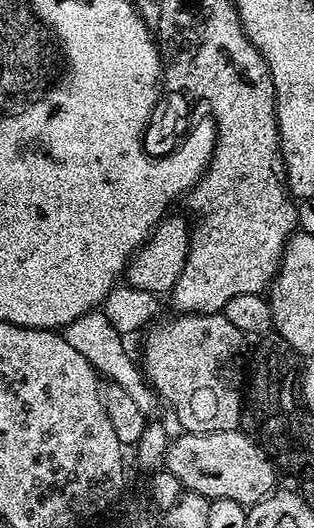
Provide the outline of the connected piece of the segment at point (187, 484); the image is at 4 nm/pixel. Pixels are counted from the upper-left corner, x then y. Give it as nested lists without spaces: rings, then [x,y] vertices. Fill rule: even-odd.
[[[244,431],[185,432],[174,439],[163,461],[163,468],[175,475],[182,489],[206,496],[209,500],[231,498],[246,506],[258,504],[278,487],[277,472],[261,445]]]

